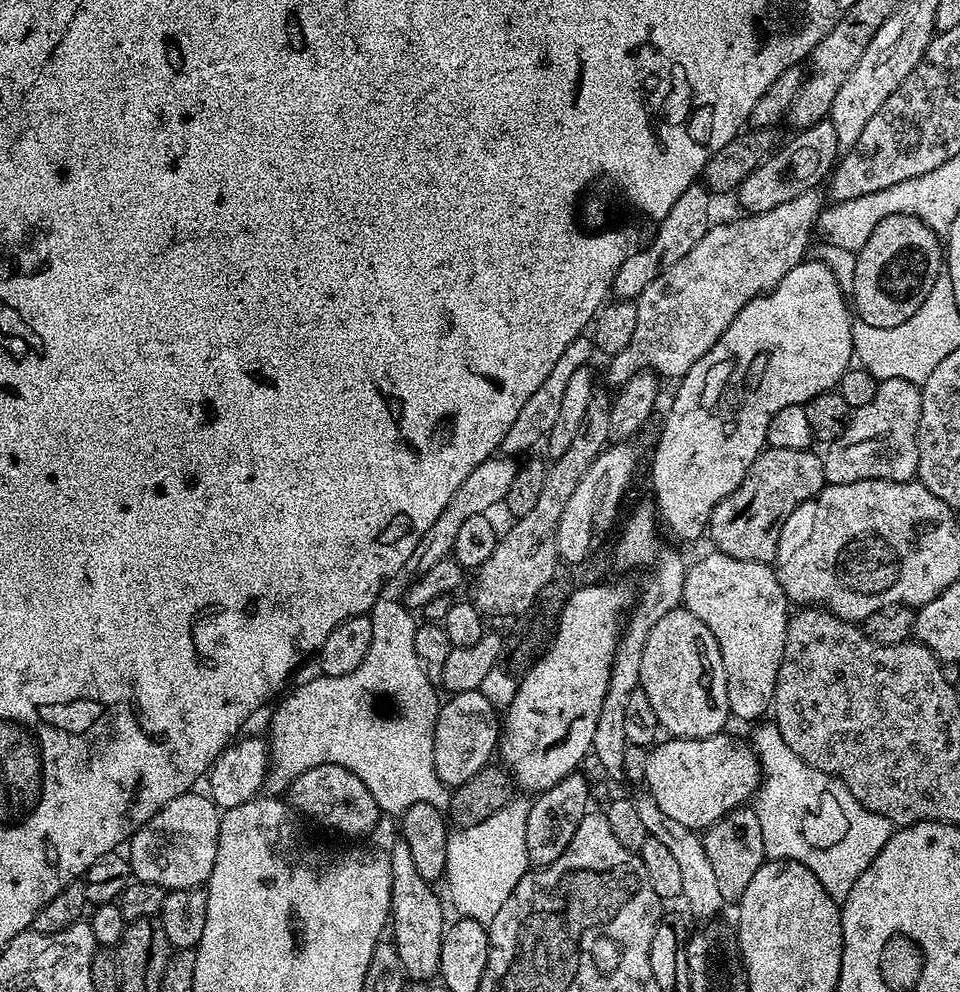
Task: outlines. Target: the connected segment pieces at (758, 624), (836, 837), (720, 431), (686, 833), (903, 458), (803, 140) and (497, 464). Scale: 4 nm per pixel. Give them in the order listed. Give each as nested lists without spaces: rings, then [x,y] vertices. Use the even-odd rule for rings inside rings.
[[[709,551],[709,556],[687,565],[684,574],[683,607],[688,609],[710,634],[714,634],[714,642],[718,642],[718,650],[722,654],[722,666],[726,670],[726,698],[728,711],[740,720],[761,719],[763,712],[772,707],[774,690],[778,682],[778,670],[782,666],[782,654],[786,650],[786,630],[790,615],[790,601],[782,590],[776,577],[776,569],[772,564],[762,562],[746,562],[742,558],[730,558],[725,552]]]
[[[760,722],[750,735],[750,743],[760,763],[761,781],[754,797],[754,807],[758,814],[758,823],[762,825],[762,846],[764,855],[770,860],[793,860],[802,862],[818,882],[822,882],[822,890],[830,894],[830,898],[842,902],[854,890],[854,882],[862,878],[862,870],[878,858],[882,846],[891,838],[894,825],[890,818],[882,818],[882,814],[874,814],[874,810],[866,810],[854,794],[837,776],[826,774],[798,758],[786,742],[782,742],[782,734],[778,734],[778,726],[774,722]]]
[[[808,258],[798,266],[794,266],[794,270],[790,270],[786,274],[786,278],[782,278],[778,287],[771,288],[762,296],[755,296],[750,303],[742,306],[742,310],[734,318],[734,322],[730,322],[726,334],[722,334],[718,343],[706,354],[702,354],[702,358],[698,358],[698,362],[694,362],[694,366],[690,366],[686,375],[679,377],[677,384],[680,385],[676,388],[676,397],[672,400],[672,409],[669,410],[668,417],[664,420],[664,429],[660,432],[660,441],[656,444],[656,453],[652,456],[652,492],[656,495],[654,504],[658,509],[659,519],[667,531],[669,528],[680,540],[696,540],[700,535],[703,537],[708,527],[708,519],[714,514],[714,506],[718,506],[718,502],[722,502],[722,498],[726,498],[730,494],[734,494],[734,490],[738,490],[742,478],[746,478],[750,466],[764,451],[768,443],[770,418],[786,406],[791,404],[805,405],[818,394],[833,391],[839,385],[842,374],[854,360],[852,322],[853,317],[850,315],[849,301],[839,288],[838,282],[835,281],[834,274],[826,265]]]
[[[644,794],[636,800],[638,814],[641,817],[649,835],[669,847],[681,870],[682,879],[682,898],[687,902],[691,912],[701,920],[713,919],[720,908],[725,905],[722,894],[719,893],[719,887],[715,881],[714,869],[711,867],[710,858],[706,855],[704,841],[701,835],[690,827],[686,827],[682,822],[675,821],[668,817],[657,804],[652,801],[652,797]]]
[[[890,378],[877,383],[874,398],[866,406],[855,409],[842,434],[823,453],[824,479],[830,484],[862,482],[863,480],[893,480],[902,482],[916,476],[918,470],[918,422],[922,418],[921,385],[906,378]]]
[[[825,118],[808,128],[801,128],[795,135],[793,140],[786,141],[784,145],[781,143],[740,184],[738,196],[745,213],[774,210],[774,206],[782,206],[782,202],[790,202],[790,198],[798,198],[798,194],[819,189],[829,179],[842,152],[831,119]]]
[[[497,454],[491,460],[482,462],[482,466],[474,466],[474,470],[470,470],[469,476],[466,477],[466,482],[462,482],[462,486],[458,486],[458,490],[454,490],[454,498],[450,498],[450,502],[446,502],[446,510],[442,510],[442,514],[438,514],[434,526],[430,526],[430,530],[426,530],[426,534],[422,534],[422,542],[418,542],[418,546],[414,546],[414,554],[410,554],[404,572],[407,575],[410,574],[409,577],[415,578],[426,570],[430,570],[430,566],[445,560],[451,553],[454,538],[458,535],[458,529],[465,524],[466,518],[474,518],[474,514],[479,512],[491,513],[493,511],[491,508],[495,504],[503,505],[506,490],[510,490],[510,482],[514,482],[517,467],[515,459],[503,454]]]

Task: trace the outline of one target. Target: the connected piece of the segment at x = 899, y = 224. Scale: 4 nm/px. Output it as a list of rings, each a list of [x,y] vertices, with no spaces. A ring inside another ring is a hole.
[[[894,213],[878,222],[866,244],[856,253],[850,304],[866,326],[898,326],[926,302],[934,278],[942,271],[942,240],[917,216]]]

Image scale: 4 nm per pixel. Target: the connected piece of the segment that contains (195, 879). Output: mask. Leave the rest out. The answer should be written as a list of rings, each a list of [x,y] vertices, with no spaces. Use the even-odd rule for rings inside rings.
[[[193,790],[174,798],[174,802],[166,802],[166,806],[162,806],[158,814],[150,818],[150,822],[143,824],[132,835],[126,845],[126,855],[135,879],[165,890],[207,885],[214,870],[214,858],[218,858],[218,830],[222,812],[211,796],[200,792]]]

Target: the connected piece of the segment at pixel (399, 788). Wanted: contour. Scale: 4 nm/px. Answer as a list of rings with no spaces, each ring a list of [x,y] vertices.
[[[381,598],[377,600],[370,615],[374,626],[374,638],[370,638],[370,651],[366,653],[366,658],[362,658],[362,666],[358,666],[358,670],[350,670],[350,674],[342,674],[341,676],[316,674],[313,680],[308,680],[305,684],[298,685],[273,710],[272,721],[268,724],[268,732],[266,731],[268,773],[264,776],[264,787],[262,789],[265,797],[283,797],[287,793],[288,787],[294,782],[294,778],[298,778],[298,774],[306,774],[306,770],[314,770],[314,766],[333,764],[350,770],[350,774],[355,774],[366,785],[366,790],[370,790],[370,794],[374,794],[374,802],[378,802],[381,813],[388,815],[389,812],[393,818],[399,817],[406,810],[410,810],[410,806],[414,806],[414,802],[430,802],[430,806],[441,810],[447,809],[450,789],[447,784],[442,782],[442,778],[438,778],[438,772],[434,770],[434,726],[440,713],[442,700],[441,697],[436,697],[437,685],[430,679],[428,671],[424,669],[418,654],[414,651],[414,634],[418,627],[418,620],[412,617],[415,616],[413,609],[406,607],[399,599],[387,600],[387,598]]]

